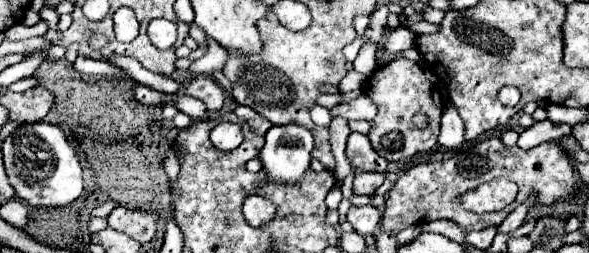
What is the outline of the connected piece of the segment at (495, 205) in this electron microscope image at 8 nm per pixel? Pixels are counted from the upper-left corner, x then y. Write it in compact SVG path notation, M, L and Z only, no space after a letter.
M495 178L491 182L481 184L477 190L467 192L461 196L463 208L483 214L483 212L497 212L511 204L517 196L517 186L507 178Z

